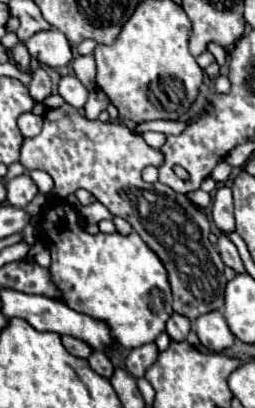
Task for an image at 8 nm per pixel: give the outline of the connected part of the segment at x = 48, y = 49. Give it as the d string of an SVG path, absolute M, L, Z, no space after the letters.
M44 30L26 40L28 52L44 66L58 68L72 60L72 44L60 30Z

